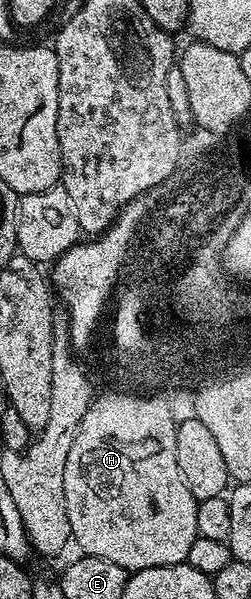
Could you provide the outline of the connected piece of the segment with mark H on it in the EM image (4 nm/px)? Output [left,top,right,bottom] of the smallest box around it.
[64,390,199,574]

